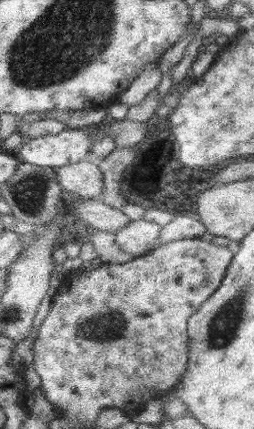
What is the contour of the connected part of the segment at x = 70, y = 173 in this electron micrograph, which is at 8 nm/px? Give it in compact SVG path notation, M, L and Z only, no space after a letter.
M90 161L54 167L56 180L64 190L82 198L98 198L104 190L102 170Z

